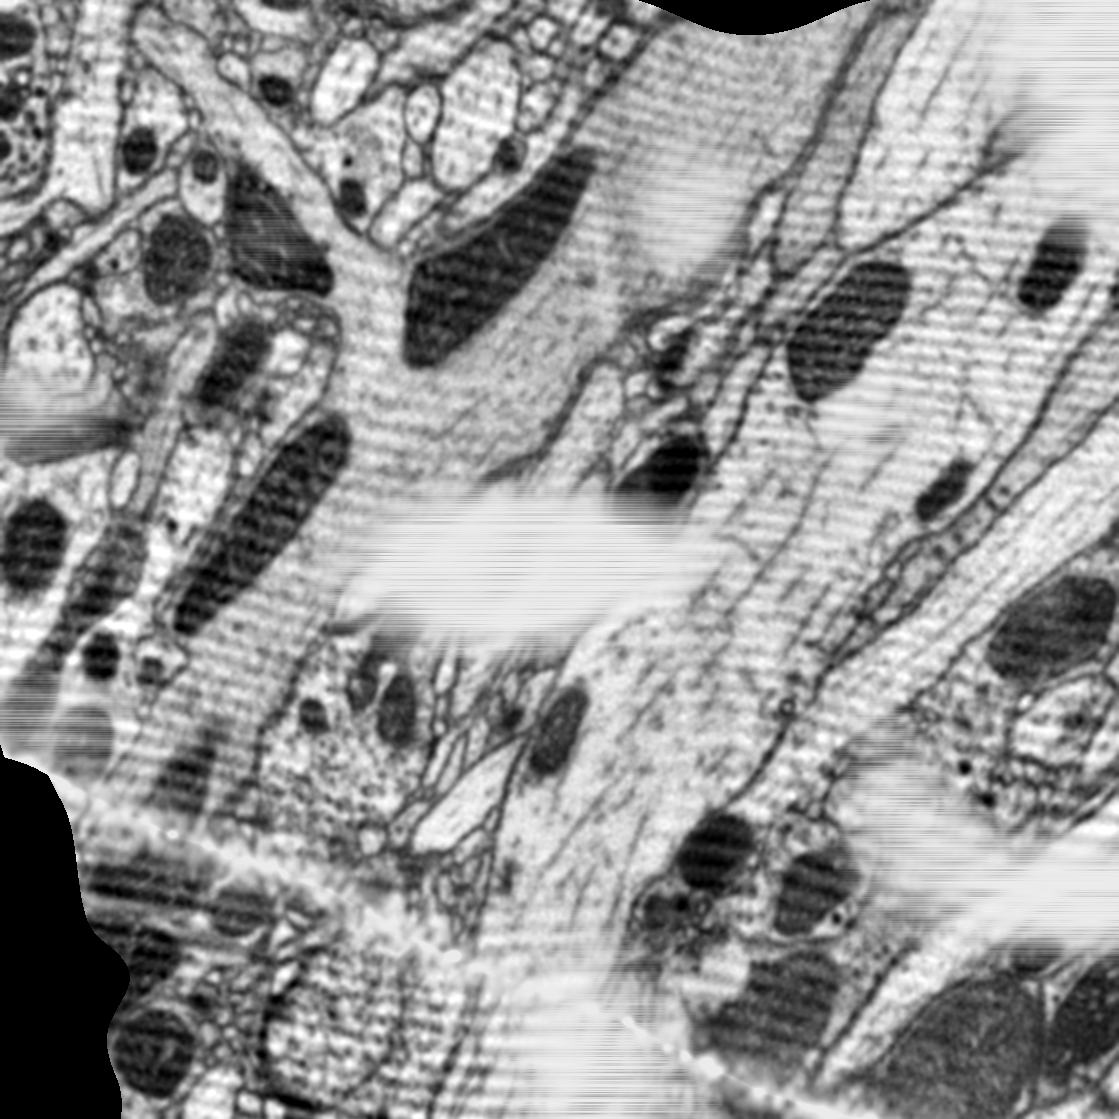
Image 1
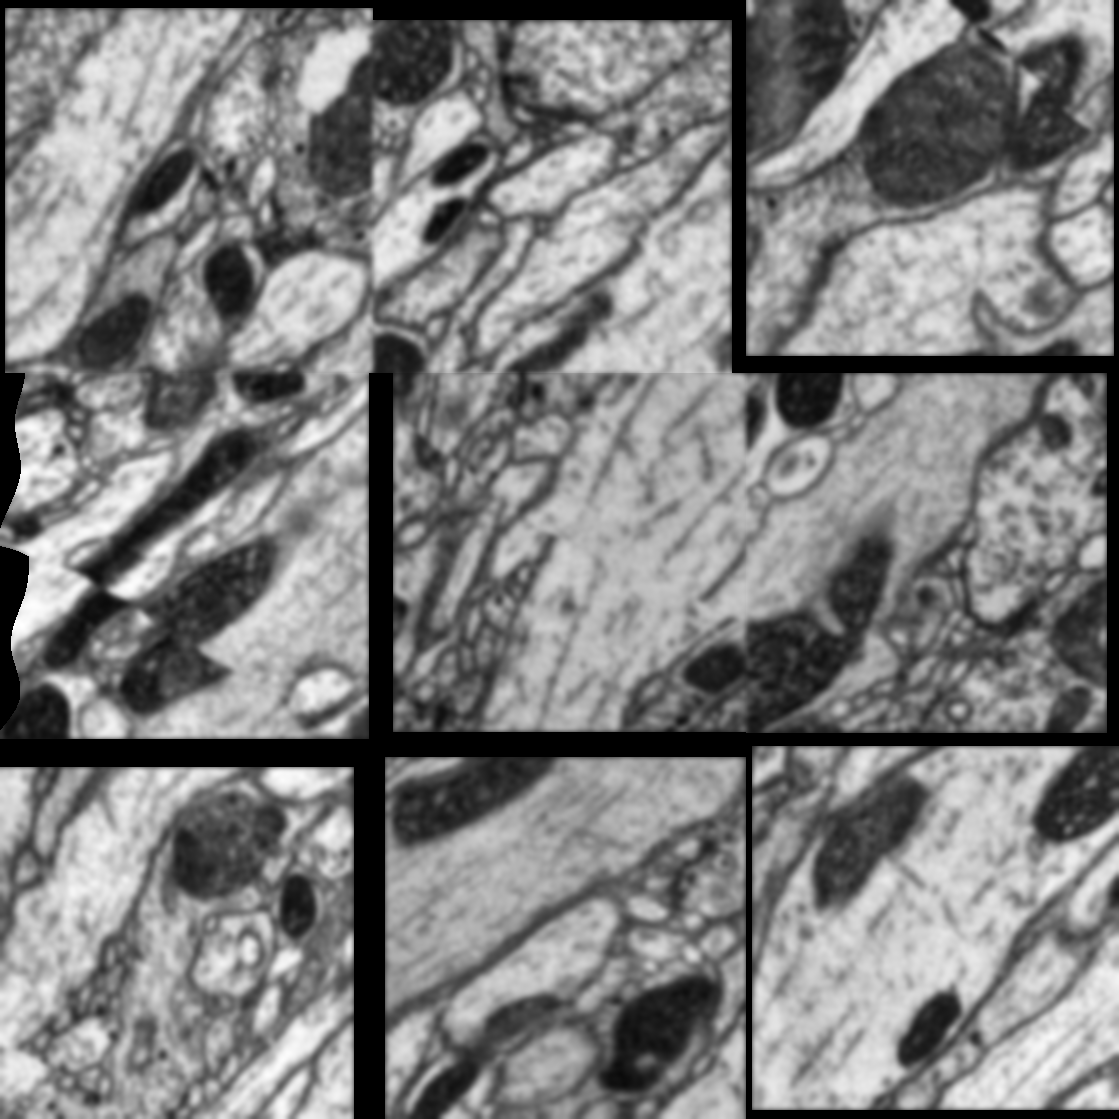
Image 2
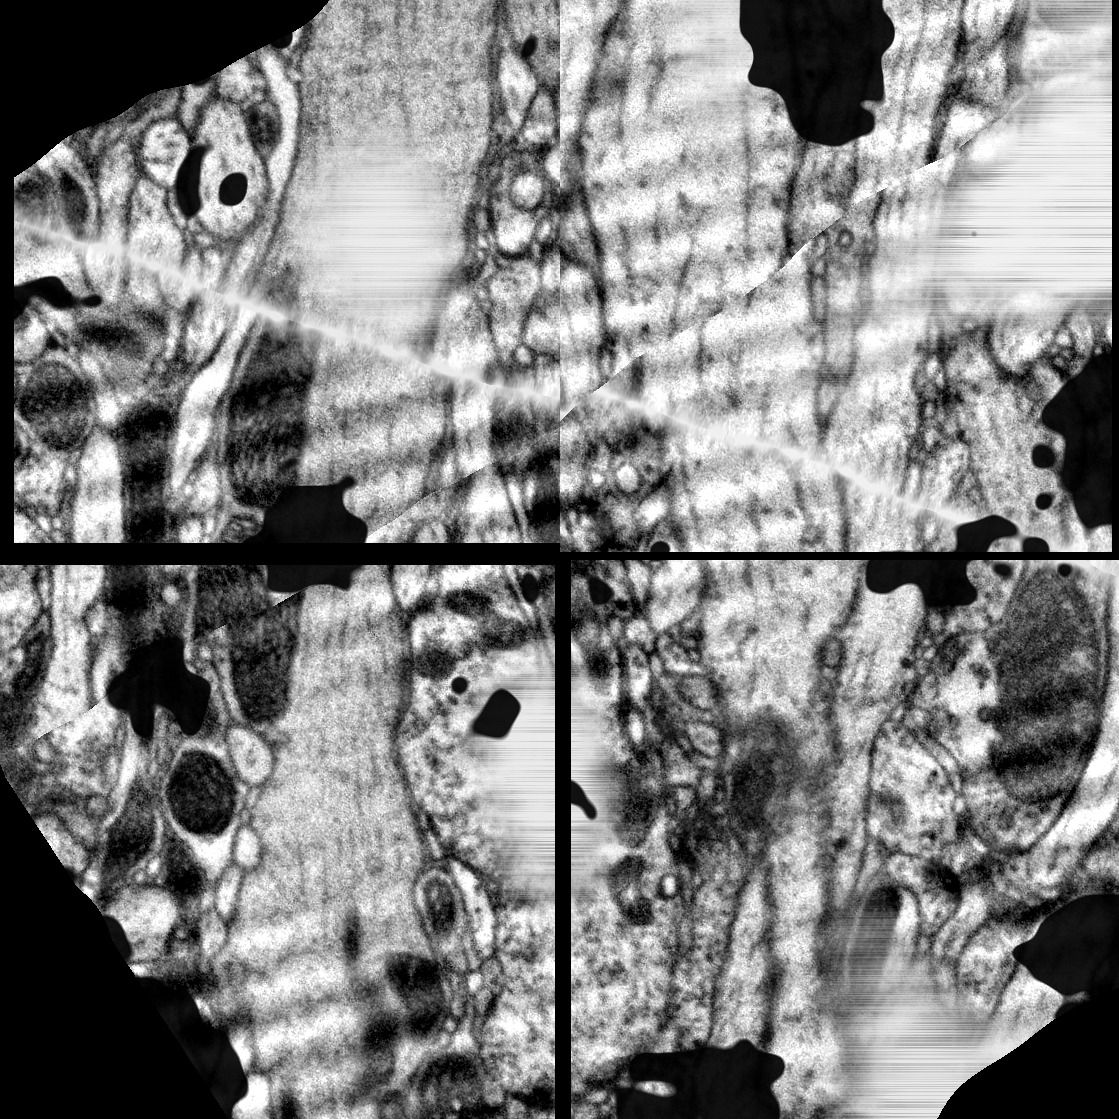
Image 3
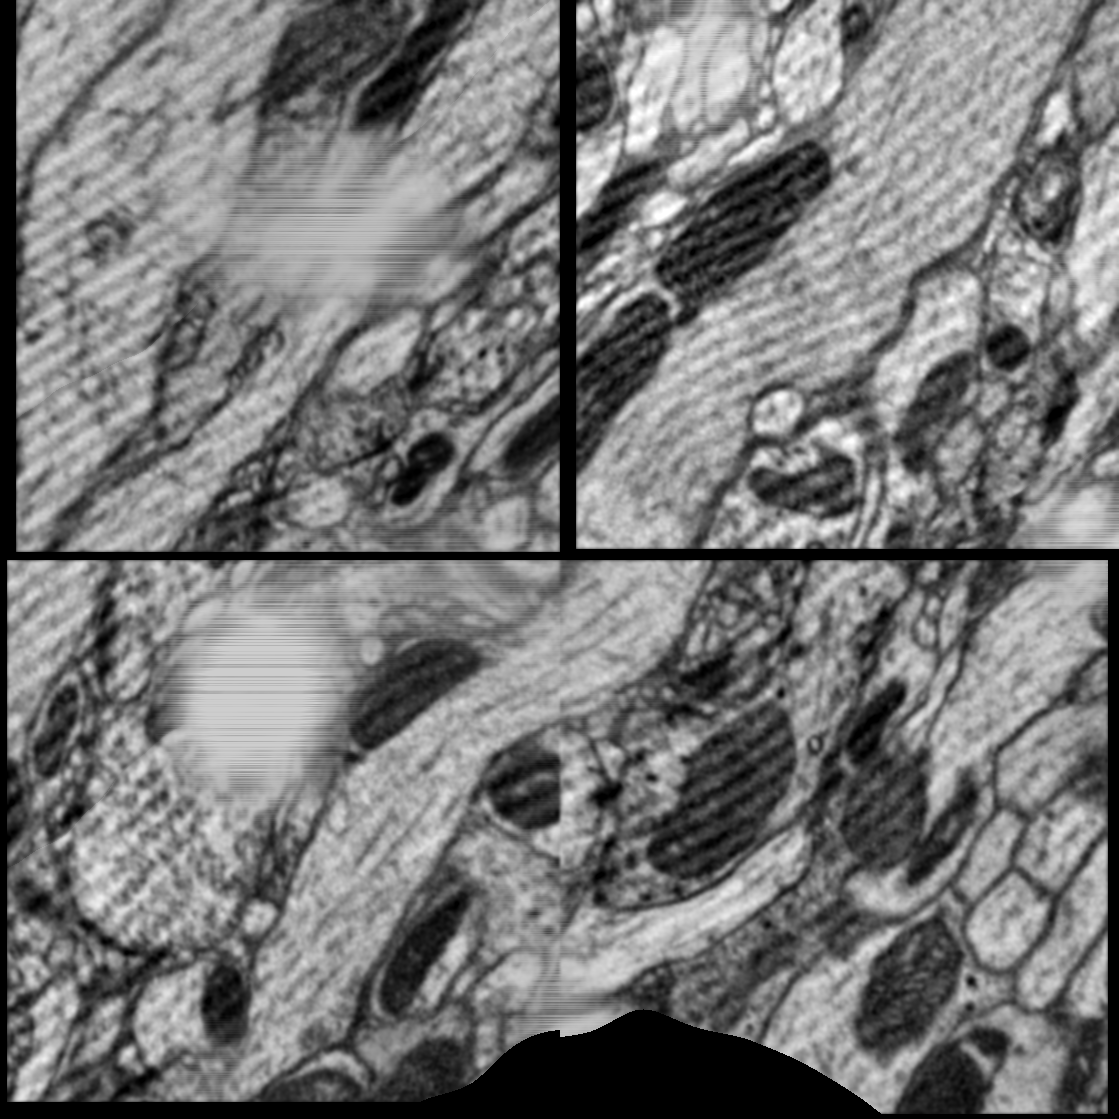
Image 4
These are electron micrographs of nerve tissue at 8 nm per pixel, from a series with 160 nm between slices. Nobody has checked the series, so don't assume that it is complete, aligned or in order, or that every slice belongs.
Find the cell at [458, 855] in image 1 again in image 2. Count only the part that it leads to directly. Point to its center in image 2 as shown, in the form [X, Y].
[499, 607]

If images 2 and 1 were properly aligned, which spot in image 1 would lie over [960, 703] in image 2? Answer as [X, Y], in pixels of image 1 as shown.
[294, 991]

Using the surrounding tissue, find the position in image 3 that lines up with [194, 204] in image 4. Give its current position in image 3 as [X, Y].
[751, 136]

